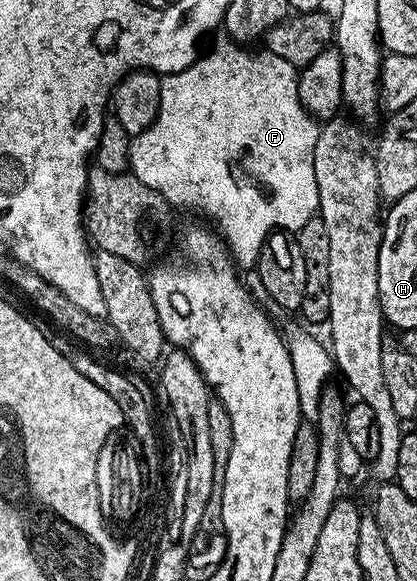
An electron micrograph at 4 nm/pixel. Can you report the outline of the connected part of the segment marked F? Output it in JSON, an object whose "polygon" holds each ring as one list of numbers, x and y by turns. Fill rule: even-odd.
{"polygon":[[220,36,211,51,196,58,195,63,176,74,164,74,161,78,161,108,157,112,157,120,145,132,134,135,131,139,130,173,135,175,141,184,149,184,166,200,168,207,184,206,187,210,196,210,207,218,216,222,218,233,227,244,231,257,237,263,238,269,254,271,259,264,259,253,263,241,273,230,298,232,302,226,309,224,309,220,319,212,319,197,317,196,317,176,313,172,313,148,317,144,320,123,307,113,301,104,299,95,299,70,289,60,281,60,281,56,260,52,250,54,250,49,240,43,232,42,226,36]]}

